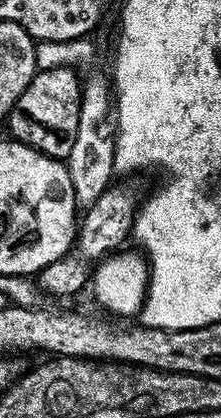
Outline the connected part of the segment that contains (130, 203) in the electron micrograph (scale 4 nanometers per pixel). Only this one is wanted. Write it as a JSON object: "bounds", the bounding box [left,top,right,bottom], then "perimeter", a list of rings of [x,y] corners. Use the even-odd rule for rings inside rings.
{"bounds":[36,183,140,297],"perimeter":[[[118,183],[111,184],[104,190],[100,199],[92,203],[86,210],[86,218],[81,218],[80,228],[76,233],[76,240],[70,247],[70,252],[56,263],[48,263],[36,274],[38,288],[43,294],[54,297],[74,297],[82,288],[89,286],[92,281],[92,270],[98,262],[107,255],[113,254],[125,237],[131,236],[134,219],[140,208],[140,197],[121,189]],[[118,245],[118,246],[117,246]]]}

